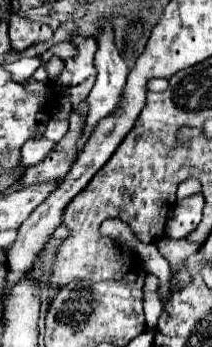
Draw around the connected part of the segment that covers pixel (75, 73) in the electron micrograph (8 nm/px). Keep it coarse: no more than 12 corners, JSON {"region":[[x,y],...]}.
{"region":[[72,37],[78,57],[68,59],[54,97],[96,75],[94,39]]}

